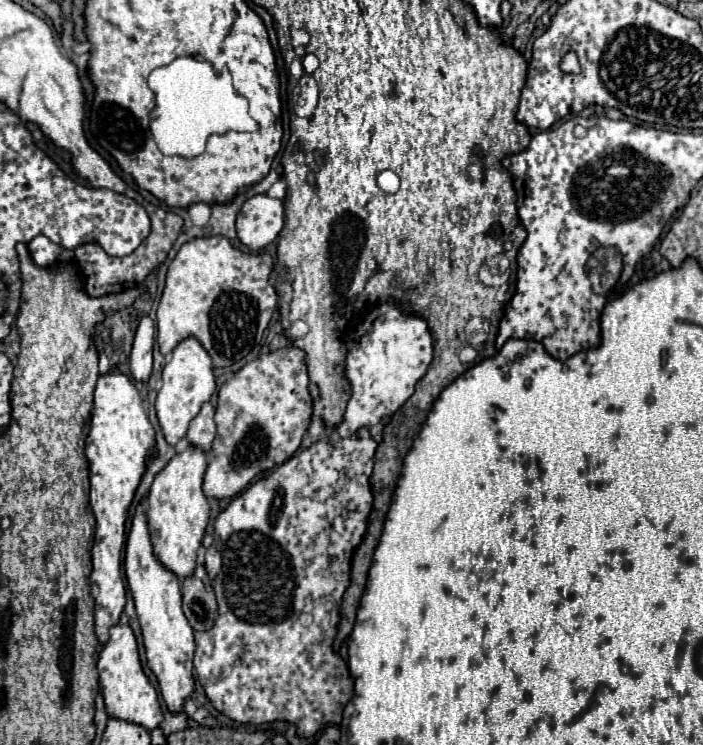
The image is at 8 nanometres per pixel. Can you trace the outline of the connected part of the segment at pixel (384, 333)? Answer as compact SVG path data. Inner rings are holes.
M382 303L366 311L360 331L348 335L346 377L352 385L352 397L346 407L340 437L348 437L358 429L370 429L384 417L396 413L414 393L416 381L426 373L432 361L432 337L424 319L402 313L392 303Z

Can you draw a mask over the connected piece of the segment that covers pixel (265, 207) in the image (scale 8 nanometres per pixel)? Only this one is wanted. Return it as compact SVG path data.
M264 193L250 197L236 217L238 239L252 251L260 251L268 243L272 243L282 227L284 203Z

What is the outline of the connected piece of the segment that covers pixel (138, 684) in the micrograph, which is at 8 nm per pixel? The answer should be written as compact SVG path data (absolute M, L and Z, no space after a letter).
M118 623L110 629L110 641L104 645L100 659L98 659L98 673L100 673L100 685L104 691L106 711L110 717L126 719L126 721L144 725L146 729L154 729L164 721L158 693L142 669L136 637L134 637L130 625Z

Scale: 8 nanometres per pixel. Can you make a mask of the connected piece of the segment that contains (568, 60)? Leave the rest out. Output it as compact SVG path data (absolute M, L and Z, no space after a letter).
M568 52L561 60L560 68L564 73L579 73L581 67L576 54L574 52Z

